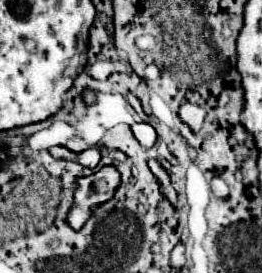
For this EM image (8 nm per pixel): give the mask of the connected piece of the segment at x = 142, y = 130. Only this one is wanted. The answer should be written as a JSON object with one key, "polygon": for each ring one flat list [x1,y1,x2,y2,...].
{"polygon":[[130,121,130,125,132,125,132,129,134,129,134,133,136,133,136,137,138,137,138,141,143,147,147,149,154,147,158,135,156,135,156,129,152,125,136,123,136,121]]}

